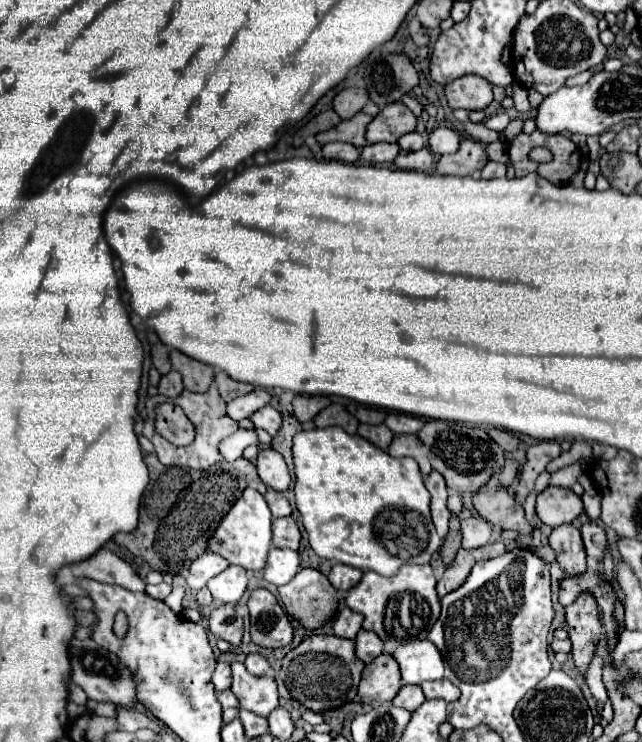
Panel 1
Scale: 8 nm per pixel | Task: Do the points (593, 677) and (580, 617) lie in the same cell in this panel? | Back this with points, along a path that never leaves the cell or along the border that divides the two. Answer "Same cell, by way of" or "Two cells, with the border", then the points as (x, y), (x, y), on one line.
Two cells, with the border (584, 675), (586, 673), (586, 670), (588, 669), (588, 666), (590, 665), (590, 662), (592, 661), (592, 658), (596, 655), (598, 651)

